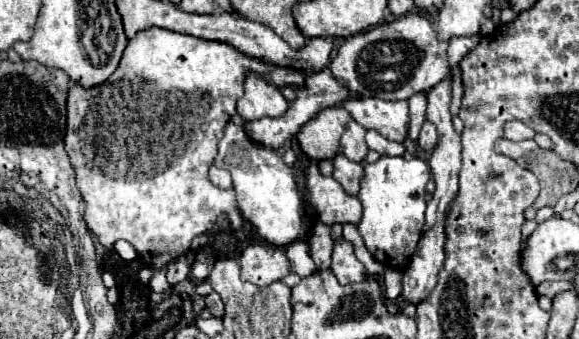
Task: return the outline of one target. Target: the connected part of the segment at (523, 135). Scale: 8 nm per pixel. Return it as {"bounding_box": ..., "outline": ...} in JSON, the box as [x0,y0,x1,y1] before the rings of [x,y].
{"bounding_box":[505,120,535,142],"outline":[[[511,120],[505,124],[505,138],[507,140],[513,140],[513,142],[519,142],[519,140],[527,140],[527,138],[533,138],[535,136],[535,130],[529,128],[527,124],[523,124],[521,120]]]}

